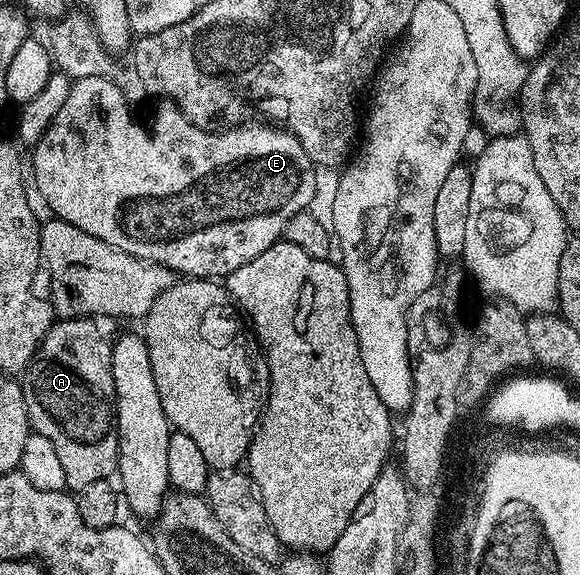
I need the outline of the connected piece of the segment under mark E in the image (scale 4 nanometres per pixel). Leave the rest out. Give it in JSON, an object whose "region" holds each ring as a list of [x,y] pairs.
{"region":[[[89,76],[74,80],[69,89],[69,97],[65,97],[65,105],[61,105],[61,111],[57,113],[57,117],[53,117],[49,129],[33,148],[35,156],[32,157],[31,163],[29,159],[29,167],[30,170],[31,167],[35,170],[35,187],[39,190],[40,197],[51,206],[52,216],[64,219],[66,223],[73,224],[77,229],[105,241],[105,245],[113,245],[133,257],[144,259],[146,263],[160,263],[162,267],[167,267],[183,277],[222,280],[237,269],[241,269],[241,265],[253,261],[253,257],[261,257],[265,249],[280,242],[283,227],[289,221],[289,217],[310,208],[311,197],[315,192],[316,168],[305,153],[305,149],[301,149],[295,135],[286,129],[278,131],[275,127],[240,125],[220,131],[206,131],[190,123],[174,103],[163,101],[160,104],[151,119],[151,128],[142,127],[135,120],[136,112],[122,96],[114,78]]]}

